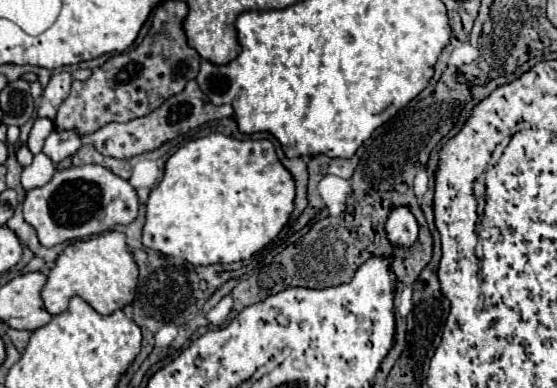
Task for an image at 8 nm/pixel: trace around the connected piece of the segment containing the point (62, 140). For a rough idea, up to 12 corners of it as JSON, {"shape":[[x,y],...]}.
{"shape":[[70,129],[46,137],[42,153],[54,163],[80,149],[80,133]]}

